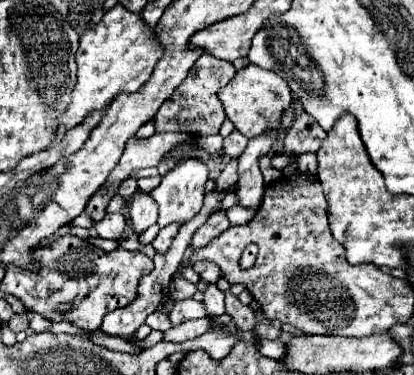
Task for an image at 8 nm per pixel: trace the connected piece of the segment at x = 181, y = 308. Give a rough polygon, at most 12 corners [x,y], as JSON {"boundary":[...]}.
{"boundary":[[194,299],[174,301],[172,325],[206,317],[204,303]]}

